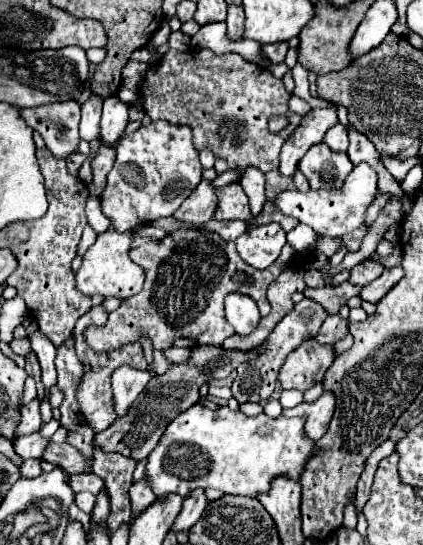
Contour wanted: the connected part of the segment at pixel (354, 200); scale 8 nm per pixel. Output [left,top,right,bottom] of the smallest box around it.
[276,163,378,237]

